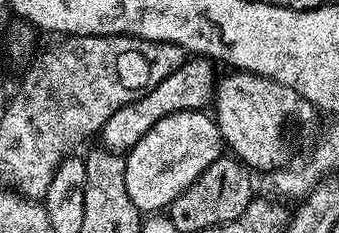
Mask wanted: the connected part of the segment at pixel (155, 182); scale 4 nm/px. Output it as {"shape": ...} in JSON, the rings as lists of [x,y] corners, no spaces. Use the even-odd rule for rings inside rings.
{"shape":[[[179,111],[165,118],[128,149],[124,164],[125,191],[142,213],[164,211],[225,150],[216,121],[204,111]]]}

